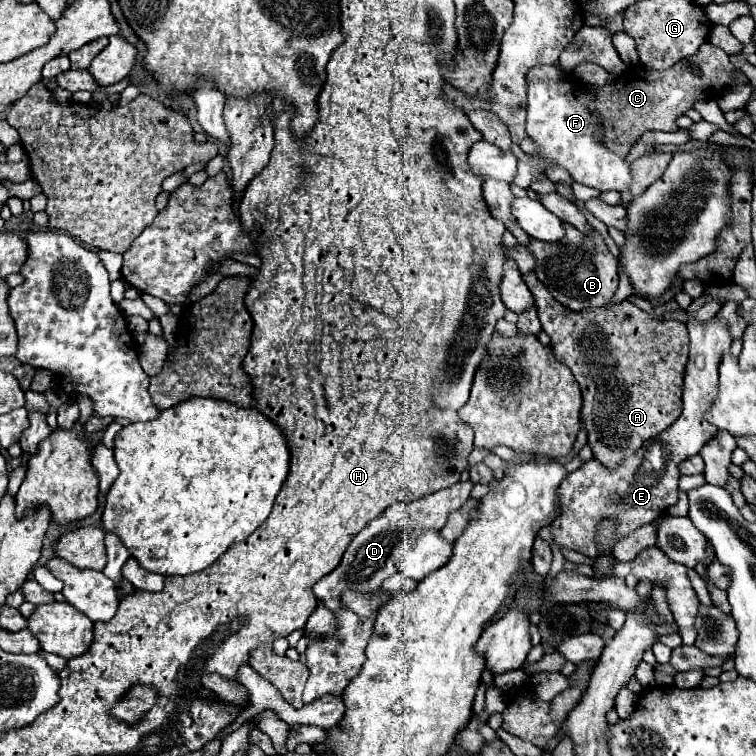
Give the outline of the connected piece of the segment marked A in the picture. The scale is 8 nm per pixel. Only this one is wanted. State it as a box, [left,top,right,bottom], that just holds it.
[524,274,688,468]

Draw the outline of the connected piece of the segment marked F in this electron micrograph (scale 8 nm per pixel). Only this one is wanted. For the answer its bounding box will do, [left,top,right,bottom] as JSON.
[514,80,632,192]

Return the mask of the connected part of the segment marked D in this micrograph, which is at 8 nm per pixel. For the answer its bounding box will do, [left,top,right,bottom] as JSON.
[314,482,472,610]

